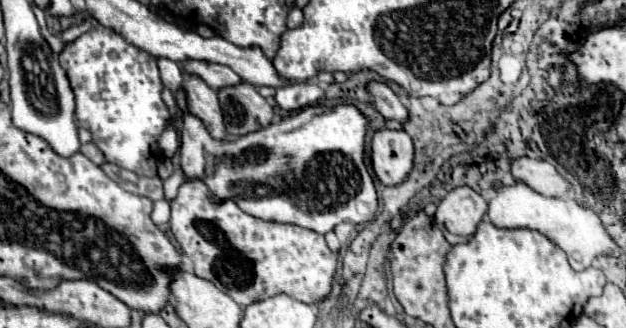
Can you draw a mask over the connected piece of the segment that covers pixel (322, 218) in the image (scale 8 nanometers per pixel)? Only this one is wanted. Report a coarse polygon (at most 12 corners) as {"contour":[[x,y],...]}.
{"contour":[[307,107],[233,141],[183,113],[217,201],[325,235],[367,223],[367,119]]}

